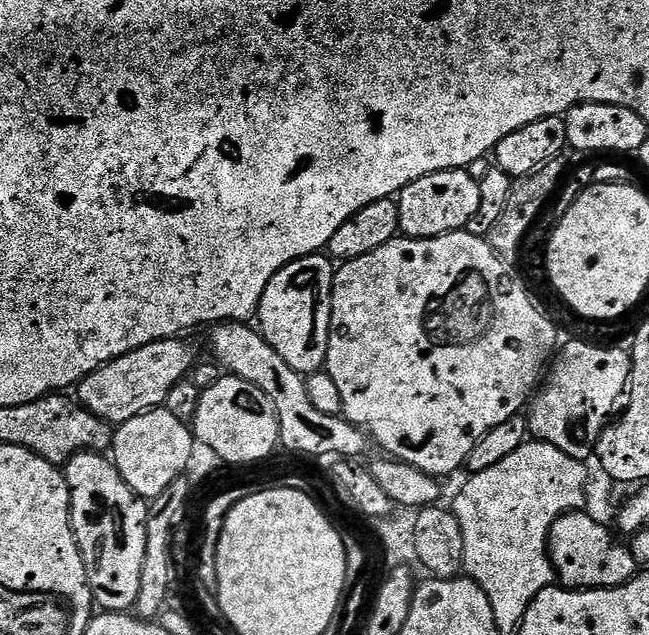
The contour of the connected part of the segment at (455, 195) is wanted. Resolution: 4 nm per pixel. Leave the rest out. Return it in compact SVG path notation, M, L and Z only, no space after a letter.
M467 168L426 174L426 178L418 178L418 182L410 182L410 186L400 191L396 200L400 232L412 240L463 232L478 211L478 202L482 202L480 182L470 176Z

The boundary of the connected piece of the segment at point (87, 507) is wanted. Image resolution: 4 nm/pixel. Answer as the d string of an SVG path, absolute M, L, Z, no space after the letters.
M79 452L68 459L63 465L64 477L68 479L70 494L72 495L72 536L78 542L78 550L82 554L82 562L86 566L86 578L92 587L92 599L97 609L105 612L128 612L135 609L138 598L138 586L142 582L142 562L146 558L146 522L148 521L148 504L133 492L131 486L124 481L115 463L107 455L98 452Z

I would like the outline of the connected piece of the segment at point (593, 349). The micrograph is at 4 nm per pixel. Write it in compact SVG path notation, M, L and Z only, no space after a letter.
M582 340L563 343L529 405L526 416L529 433L578 461L587 461L613 417L619 398L621 401L627 391L631 377L632 357L627 349L602 348Z

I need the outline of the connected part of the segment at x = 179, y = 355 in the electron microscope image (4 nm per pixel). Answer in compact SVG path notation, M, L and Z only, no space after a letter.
M183 339L159 340L150 342L150 346L142 346L125 356L114 358L94 370L78 385L79 403L83 404L99 420L107 424L119 426L130 418L140 416L143 412L151 412L164 403L166 394L179 380L185 379L194 367L192 348L183 344Z

